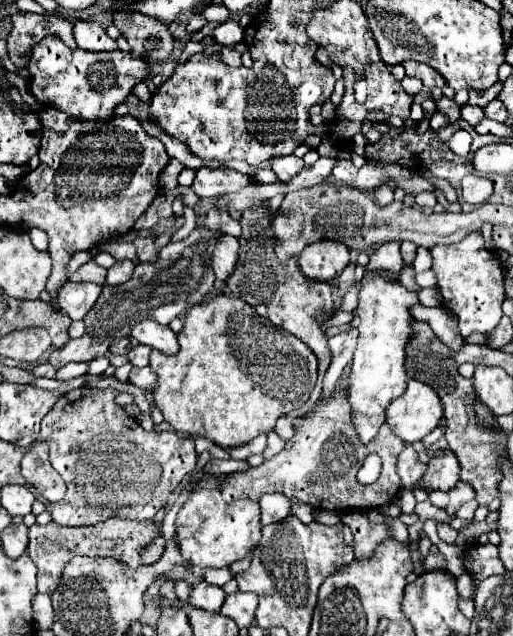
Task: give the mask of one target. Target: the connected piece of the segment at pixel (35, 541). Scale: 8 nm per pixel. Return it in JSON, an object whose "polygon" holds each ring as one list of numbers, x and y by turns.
{"polygon":[[111,517,103,523,91,525,91,527,61,527,57,523,49,525,31,525,29,527,29,547,27,555,37,565,37,591,39,593,53,593,59,585,59,577,63,573,65,563,75,555,97,555,97,557,119,557,129,567,139,567,141,557,139,551,145,547,151,539,159,537,159,529,153,523,141,523,141,521,129,521,121,517]]}

